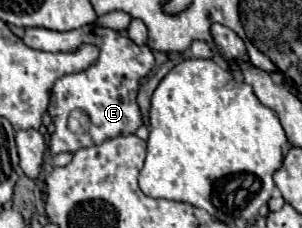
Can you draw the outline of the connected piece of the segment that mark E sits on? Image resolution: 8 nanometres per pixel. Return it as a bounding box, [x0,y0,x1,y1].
[24,25,154,157]

